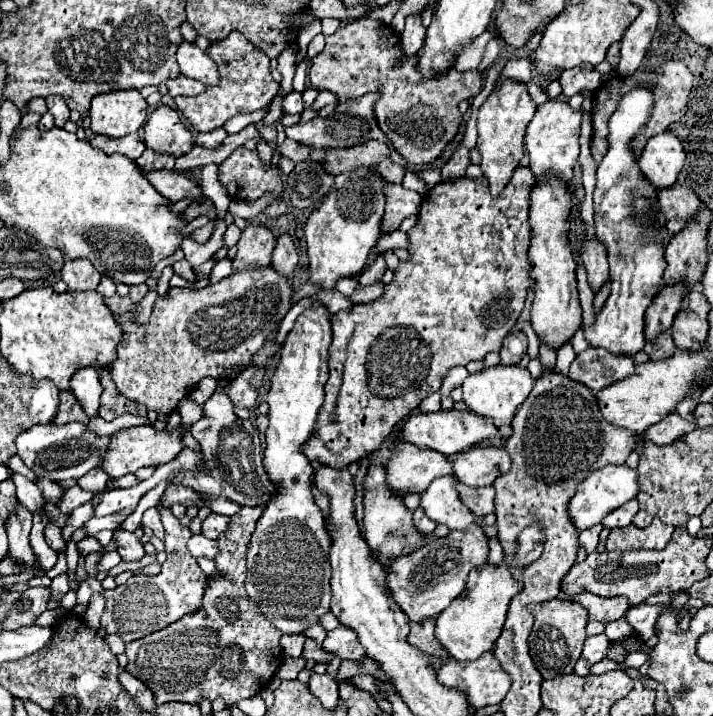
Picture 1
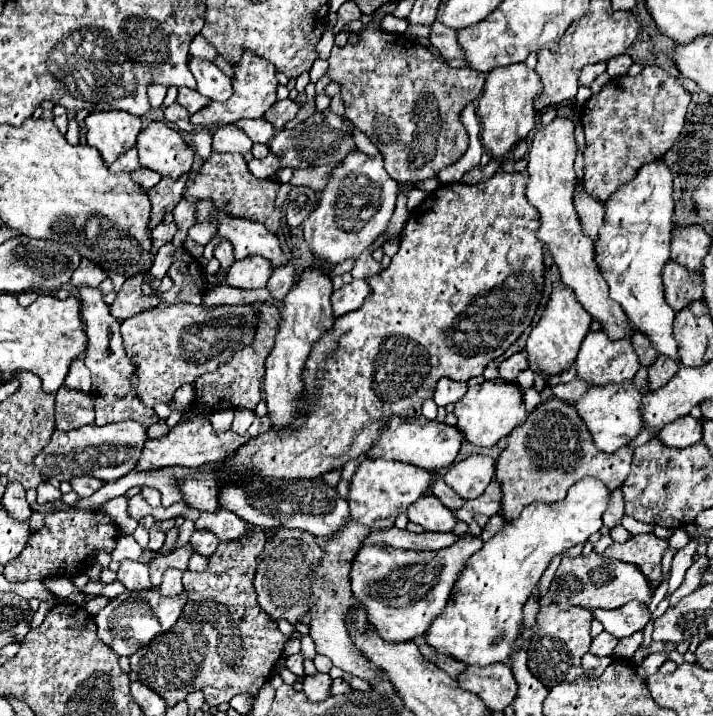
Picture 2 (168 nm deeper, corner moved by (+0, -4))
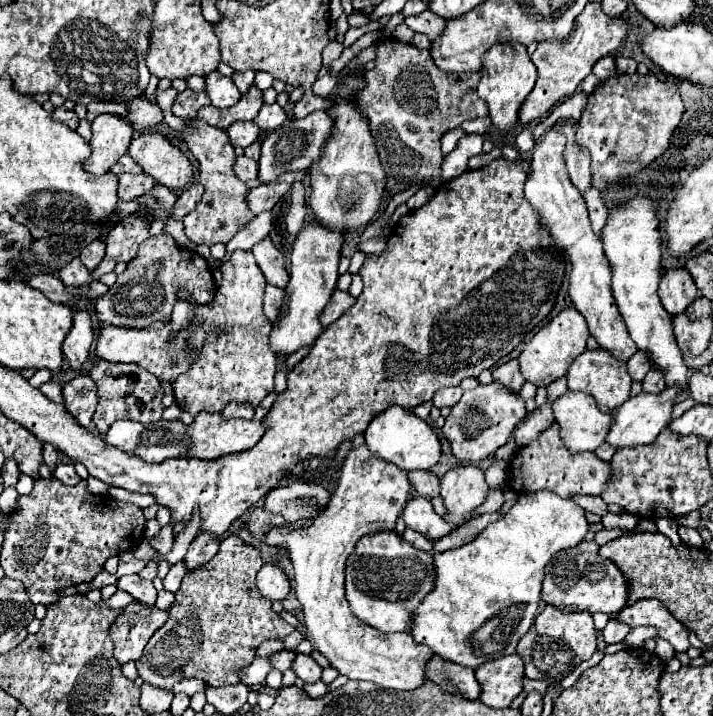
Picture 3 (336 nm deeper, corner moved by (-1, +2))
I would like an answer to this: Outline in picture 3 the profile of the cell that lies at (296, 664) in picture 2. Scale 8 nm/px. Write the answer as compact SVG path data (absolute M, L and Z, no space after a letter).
M281 650L281 652L273 654L273 656L269 656L269 662L271 662L273 668L285 672L285 670L291 668L291 664L293 664L293 656L295 656L295 652L291 652L291 650Z

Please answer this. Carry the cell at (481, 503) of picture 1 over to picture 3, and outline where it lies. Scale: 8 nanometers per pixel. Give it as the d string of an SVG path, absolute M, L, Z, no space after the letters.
M427 470L409 472L409 482L413 490L423 498L437 498L439 496L439 478Z

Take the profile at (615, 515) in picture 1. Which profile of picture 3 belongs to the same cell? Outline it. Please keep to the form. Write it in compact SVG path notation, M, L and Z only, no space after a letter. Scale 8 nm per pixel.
M571 496L571 500L583 508L585 512L593 512L593 514L599 514L599 516L605 516L607 514L607 504L601 500L601 496Z

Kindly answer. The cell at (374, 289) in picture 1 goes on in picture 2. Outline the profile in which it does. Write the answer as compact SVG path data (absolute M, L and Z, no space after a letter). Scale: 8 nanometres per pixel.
M354 280L350 284L344 284L340 290L332 294L334 316L342 316L352 310L358 310L368 294L370 294L370 286L366 280Z

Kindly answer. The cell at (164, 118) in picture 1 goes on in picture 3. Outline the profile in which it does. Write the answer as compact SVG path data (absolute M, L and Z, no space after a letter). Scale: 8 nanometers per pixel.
M141 134L133 138L129 156L141 164L157 184L173 190L187 188L193 180L193 168L187 156L161 134Z

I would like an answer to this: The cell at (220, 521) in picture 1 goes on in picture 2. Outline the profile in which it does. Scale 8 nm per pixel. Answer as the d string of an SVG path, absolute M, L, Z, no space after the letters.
M194 530L190 542L192 542L192 546L196 546L196 552L198 554L210 556L216 550L216 546L218 546L220 540L210 530Z

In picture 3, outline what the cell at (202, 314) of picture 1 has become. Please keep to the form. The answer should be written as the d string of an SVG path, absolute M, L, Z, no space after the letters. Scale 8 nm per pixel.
M157 322L149 330L129 330L129 328L113 328L113 326L103 326L99 328L97 340L95 340L95 356L101 360L109 362L133 362L145 368L147 372L155 374L161 384L163 382L173 382L175 376L181 372L189 370L191 362L195 360L197 352L201 350L201 344L205 340L205 330L197 326L197 332L177 332L173 340L167 340L169 336L171 322Z

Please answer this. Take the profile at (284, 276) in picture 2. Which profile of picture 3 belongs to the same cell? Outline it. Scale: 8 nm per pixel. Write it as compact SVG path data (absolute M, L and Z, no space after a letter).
M267 286L265 288L265 298L263 298L263 314L265 318L273 324L277 318L279 318L279 310L283 306L283 300L285 300L285 292L281 288L273 288L273 286Z

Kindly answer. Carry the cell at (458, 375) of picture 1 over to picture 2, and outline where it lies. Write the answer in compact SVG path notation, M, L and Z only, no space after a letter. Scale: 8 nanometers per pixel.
M440 378L436 392L434 392L434 402L438 406L448 406L450 402L458 402L468 390L466 382L458 382L452 378Z

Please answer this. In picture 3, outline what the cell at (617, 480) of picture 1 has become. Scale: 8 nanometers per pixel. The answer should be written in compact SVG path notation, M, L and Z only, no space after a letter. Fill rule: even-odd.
M549 490L519 494L517 504L501 520L489 524L489 528L485 528L485 532L481 532L481 536L477 536L473 542L455 550L433 552L435 586L411 614L413 640L417 644L429 646L443 660L469 668L477 668L489 660L513 654L517 642L529 632L535 622L545 564L561 548L577 546L585 538L587 530L589 524L585 520L585 512L581 512L581 508L577 508L577 504L573 504L569 498L559 498ZM489 620L495 620L495 630L491 630L489 640L481 642L481 650L487 654L473 654L469 636Z

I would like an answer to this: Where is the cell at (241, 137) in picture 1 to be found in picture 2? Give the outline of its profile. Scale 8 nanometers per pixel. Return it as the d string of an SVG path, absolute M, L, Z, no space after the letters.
M182 174L176 180L164 176L152 190L148 190L152 202L152 228L158 226L162 222L162 216L166 212L172 212L174 206L182 200L186 182L188 182L188 174Z

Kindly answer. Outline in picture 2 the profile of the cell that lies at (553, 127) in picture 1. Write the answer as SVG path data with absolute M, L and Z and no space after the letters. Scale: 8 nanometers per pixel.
M556 116L550 124L542 126L532 142L528 152L528 186L526 196L532 206L540 212L540 230L538 238L548 246L554 262L560 268L562 282L574 290L578 302L600 320L602 328L606 330L608 338L624 338L624 334L632 334L632 326L622 310L622 306L608 296L608 284L604 282L600 268L594 262L594 244L586 238L580 230L578 214L572 204L572 194L576 188L576 174L574 174L574 158L576 158L576 140L574 140L574 124L570 118Z

